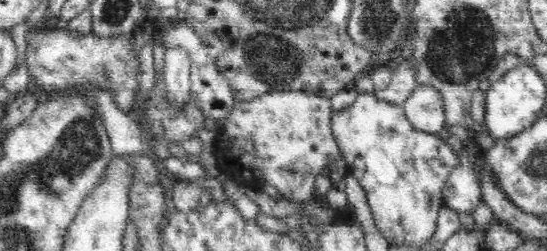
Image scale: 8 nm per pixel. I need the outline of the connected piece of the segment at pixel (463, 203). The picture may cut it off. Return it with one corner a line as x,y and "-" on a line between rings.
453,142
459,163
445,181
443,202
457,213
474,213
483,203
477,166
479,153
470,155
460,143

